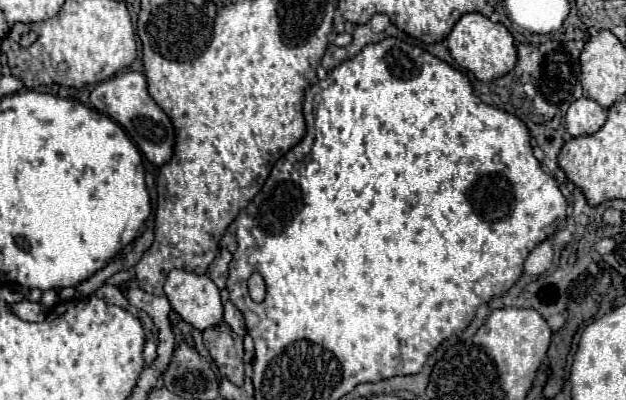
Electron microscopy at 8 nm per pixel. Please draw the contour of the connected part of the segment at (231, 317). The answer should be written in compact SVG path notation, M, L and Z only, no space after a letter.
M227 300L225 302L225 322L233 328L235 334L239 336L245 336L247 334L247 328L245 328L245 320L243 320L243 314Z

